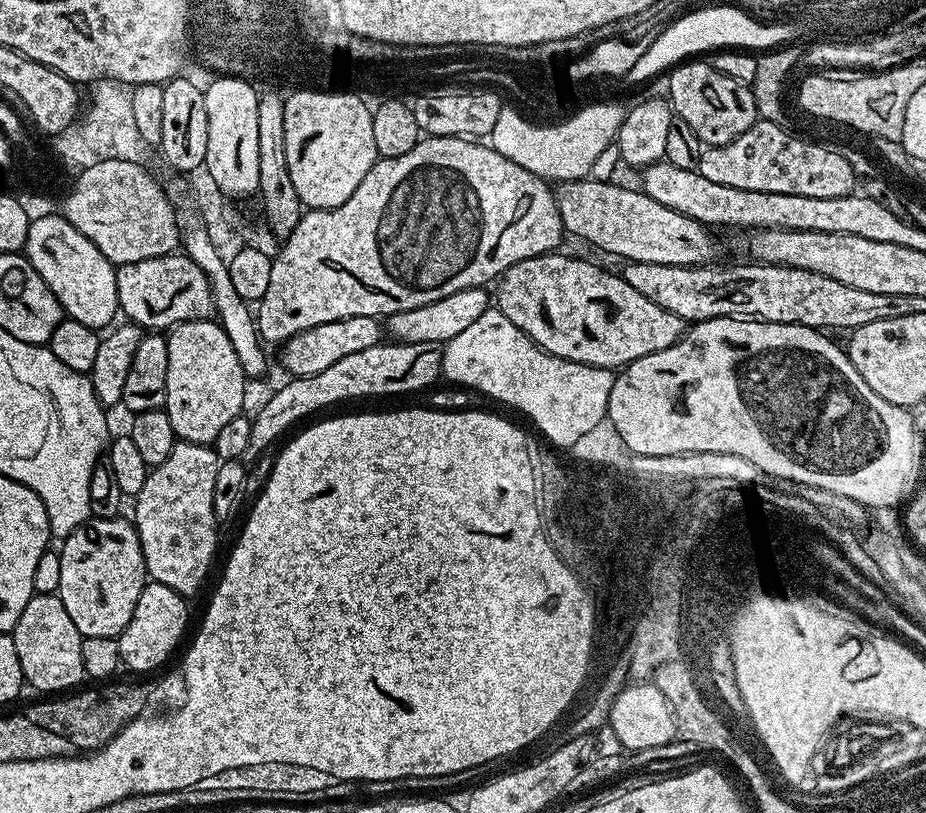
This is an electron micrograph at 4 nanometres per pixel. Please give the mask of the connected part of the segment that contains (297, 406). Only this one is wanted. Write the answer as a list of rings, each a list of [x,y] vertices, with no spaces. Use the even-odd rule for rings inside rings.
[[[360,350],[334,362],[329,369],[310,376],[291,377],[287,384],[278,386],[253,415],[250,443],[243,459],[256,459],[288,427],[324,408],[361,398],[370,398],[370,374],[366,374],[366,352]]]

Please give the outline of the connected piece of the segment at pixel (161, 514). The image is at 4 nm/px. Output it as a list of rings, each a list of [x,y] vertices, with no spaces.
[[[181,440],[174,446],[174,450],[170,450],[166,462],[149,471],[142,490],[134,497],[134,523],[144,555],[145,573],[153,581],[170,587],[185,598],[192,598],[192,595],[203,586],[204,579],[212,568],[212,559],[216,556],[218,521],[214,514],[214,481],[218,479],[221,463],[215,447]]]

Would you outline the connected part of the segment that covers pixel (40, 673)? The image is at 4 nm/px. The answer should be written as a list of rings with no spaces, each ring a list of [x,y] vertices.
[[[33,594],[22,610],[22,618],[13,626],[11,633],[14,650],[18,650],[18,662],[22,666],[27,687],[37,688],[40,694],[64,694],[75,689],[79,680],[85,679],[82,666],[82,637],[78,626],[70,618],[59,595]]]

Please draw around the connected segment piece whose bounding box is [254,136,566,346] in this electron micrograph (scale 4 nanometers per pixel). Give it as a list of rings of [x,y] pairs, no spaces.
[[[424,136],[417,140],[410,154],[402,154],[402,158],[377,159],[370,174],[366,174],[366,178],[358,182],[358,190],[354,190],[354,194],[350,194],[350,198],[346,198],[342,206],[313,208],[301,215],[293,232],[279,245],[280,253],[275,253],[270,270],[270,286],[259,300],[254,312],[256,330],[265,345],[280,346],[291,336],[310,330],[314,326],[322,326],[326,322],[338,322],[342,318],[355,316],[389,318],[396,312],[410,311],[418,306],[426,306],[430,302],[438,302],[438,298],[446,298],[458,290],[491,285],[510,266],[526,258],[555,253],[559,249],[556,247],[559,246],[560,239],[565,239],[565,236],[564,223],[556,205],[556,194],[550,187],[549,181],[530,174],[530,170],[522,170],[522,166],[510,162],[510,158],[502,158],[502,154],[495,152],[487,143],[445,136]]]

